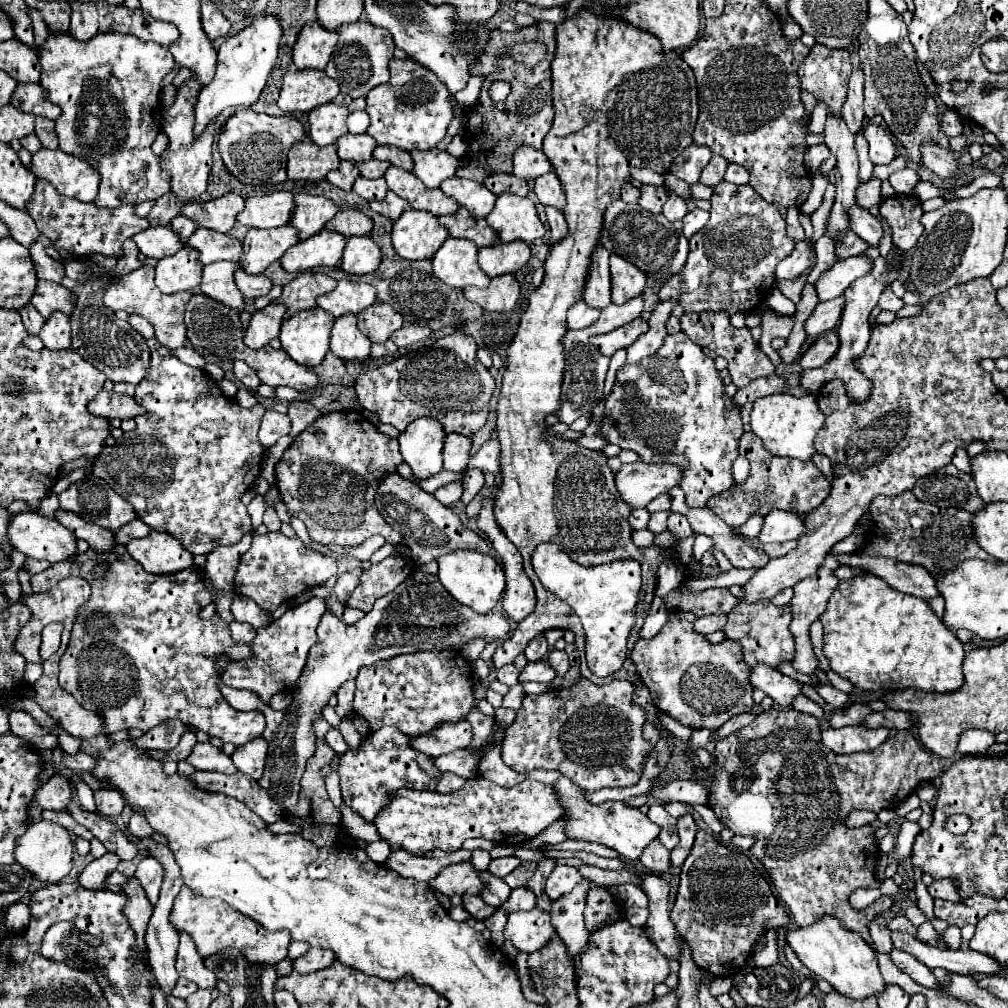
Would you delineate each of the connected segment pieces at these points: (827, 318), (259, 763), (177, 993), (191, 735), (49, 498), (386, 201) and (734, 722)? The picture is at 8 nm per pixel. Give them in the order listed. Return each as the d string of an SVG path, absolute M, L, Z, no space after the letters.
M836 297L832 301L820 301L816 305L816 309L812 311L812 315L804 323L806 335L814 337L814 335L822 335L826 331L832 331L840 321L842 305L844 305L842 297Z
M260 737L260 739L254 739L252 743L238 747L236 753L232 755L232 761L238 767L238 771L242 771L242 773L246 773L258 781L264 773L266 751L268 751L268 747L266 747L264 739Z
M178 979L178 983L176 983L172 995L174 995L174 997L182 997L182 999L186 999L186 997L188 997L190 993L194 993L194 991L198 991L196 983L192 983L192 981L188 981L188 979Z
M190 729L190 731L186 731L186 733L184 733L184 737L180 739L178 747L166 753L164 761L180 761L180 759L186 759L186 757L192 753L192 749L194 749L194 745L196 745L196 743L198 743L196 733L194 733L192 729Z
M50 493L50 495L46 495L44 497L44 503L40 505L40 515L46 515L46 517L54 517L54 513L60 509L60 505L58 505L58 495L54 495L54 493Z
M388 191L388 195L382 199L382 201L372 201L370 203L370 209L384 215L384 217L390 217L392 221L396 221L404 209L410 209L410 203L402 197L398 197L396 193Z
M756 707L754 711L740 713L740 715L736 715L736 717L728 719L728 721L718 729L718 733L716 733L716 741L720 741L720 739L724 739L726 735L730 735L730 733L734 733L734 731L738 731L738 729L742 729L742 727L750 725L750 723L756 719L756 715L758 715L758 713L760 713L760 709Z

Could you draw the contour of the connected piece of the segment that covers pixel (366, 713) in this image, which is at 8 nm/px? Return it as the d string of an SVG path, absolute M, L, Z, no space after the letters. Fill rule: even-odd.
M428 651L392 657L374 663L372 667L362 667L356 677L354 713L364 717L372 731L378 731L386 725L394 725L408 735L426 735L442 723L458 723L460 719L464 719L464 715L468 715L472 705L472 669L470 663L456 651Z

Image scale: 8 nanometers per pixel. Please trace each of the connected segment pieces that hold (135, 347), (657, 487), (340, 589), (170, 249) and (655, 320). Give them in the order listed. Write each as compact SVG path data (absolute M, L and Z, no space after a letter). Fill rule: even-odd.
M108 275L90 277L84 281L72 281L72 279L64 277L60 283L66 289L72 289L78 293L76 307L70 315L70 325L72 325L72 347L70 349L76 351L78 355L82 355L84 361L92 363L110 381L114 381L114 383L124 381L124 383L138 385L148 373L150 351L148 351L146 339L140 337L140 333L134 331L130 327L130 323L118 319L114 311L108 311L108 307L104 307L100 297L102 297L104 287L108 285Z
M630 463L614 473L616 489L626 505L632 509L646 507L660 493L668 493L680 481L680 471L668 465Z
M358 567L358 569L352 569L352 571L348 571L348 573L342 573L342 575L336 579L336 585L334 585L334 597L336 597L342 605L346 605L350 593L356 589L360 575L362 575L362 569Z
M148 227L146 231L140 231L132 237L138 245L138 251L144 253L146 257L162 259L168 255L176 255L184 243L180 241L178 233L172 231L172 227Z
M668 299L668 301L658 303L658 307L652 311L652 315L648 319L650 329L628 347L628 361L626 363L640 363L642 359L652 357L660 349L660 345L666 337L666 321L676 305L678 305L678 299Z

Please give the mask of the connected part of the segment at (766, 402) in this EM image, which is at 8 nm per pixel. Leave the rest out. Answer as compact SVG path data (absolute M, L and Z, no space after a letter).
M768 395L754 401L754 409L750 413L750 427L756 437L760 437L764 449L778 457L792 457L800 461L808 461L814 449L814 437L824 425L824 415L816 407L814 395L794 397L794 395Z

